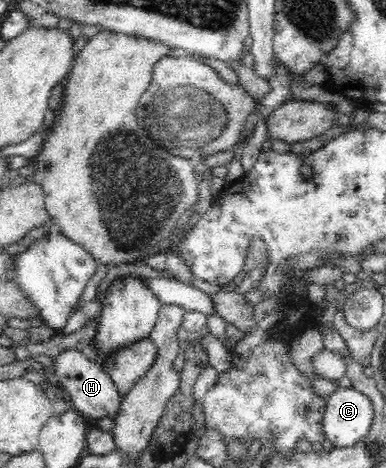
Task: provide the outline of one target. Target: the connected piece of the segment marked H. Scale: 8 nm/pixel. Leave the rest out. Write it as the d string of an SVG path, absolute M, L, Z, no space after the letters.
M66 350L60 353L57 359L52 360L52 366L53 373L41 366L43 373L48 376L50 385L65 388L74 403L75 410L78 410L89 423L103 417L115 418L119 413L123 397L119 394L112 377L95 360L90 361L81 351Z

